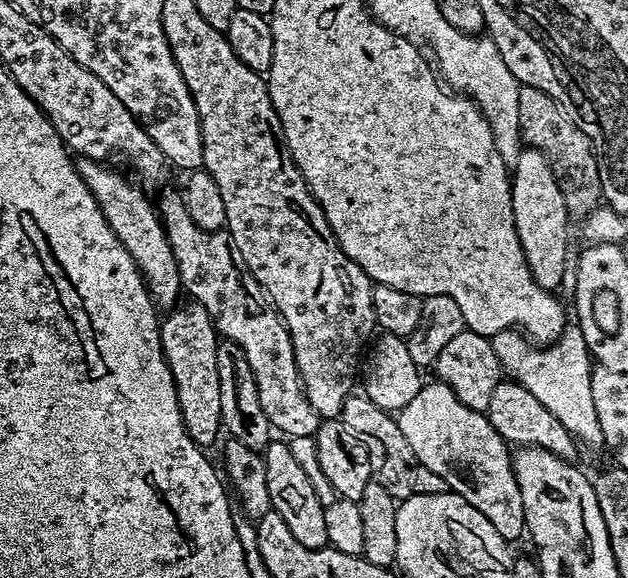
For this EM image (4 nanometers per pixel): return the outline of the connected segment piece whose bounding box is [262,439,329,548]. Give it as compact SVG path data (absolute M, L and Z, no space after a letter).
M273 439L262 452L266 462L266 483L270 490L272 511L280 515L286 526L290 526L290 534L294 534L294 538L298 538L302 546L327 548L329 542L326 538L326 514L322 502L318 502L314 485L310 478L306 478L300 463L294 459L294 450L290 450L290 446L283 439L280 440Z

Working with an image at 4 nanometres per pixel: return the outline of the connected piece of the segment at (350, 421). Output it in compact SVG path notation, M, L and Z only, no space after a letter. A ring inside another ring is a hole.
M353 394L346 398L339 419L344 420L350 430L354 430L374 445L379 456L372 466L375 483L386 486L386 494L393 496L397 502L408 500L414 494L412 487L418 465L414 450L410 450L410 442L406 442L402 434L399 419L394 418L391 411L379 408L370 397L363 394ZM380 456L384 460L380 460Z

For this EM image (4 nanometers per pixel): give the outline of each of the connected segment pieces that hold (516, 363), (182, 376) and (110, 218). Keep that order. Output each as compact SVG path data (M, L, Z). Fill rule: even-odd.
M577 323L565 325L564 333L559 339L549 346L544 346L544 364L536 368L532 364L532 356L528 356L528 348L520 344L523 333L515 329L500 331L497 334L500 340L516 340L516 344L492 344L494 352L498 354L503 373L520 385L525 386L538 402L542 403L564 426L569 433L576 437L579 443L584 443L590 448L604 448L602 426L599 425L597 410L594 405L592 374L594 364L585 335Z
M195 302L187 303L173 307L161 319L160 341L164 357L170 366L170 374L174 378L176 405L180 408L180 420L184 423L184 428L190 434L193 442L208 450L211 449L211 444L216 439L219 441L222 436L222 421L220 419L222 386L218 378L220 340L214 322L210 318L210 314L206 314L204 307Z
M80 158L75 161L75 166L86 182L90 194L94 194L110 230L114 230L118 242L122 242L130 258L134 258L153 301L161 309L171 309L181 299L179 296L182 296L180 274L174 250L170 246L164 223L160 221L153 201L151 204L122 173L115 172L107 163Z

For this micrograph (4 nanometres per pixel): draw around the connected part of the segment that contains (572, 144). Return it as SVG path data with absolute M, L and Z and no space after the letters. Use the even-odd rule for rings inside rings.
M521 87L518 94L518 126L521 141L527 147L537 148L550 162L554 178L566 198L569 217L583 218L602 204L602 186L598 174L596 151L590 138L560 109L554 98L542 94L537 88Z

